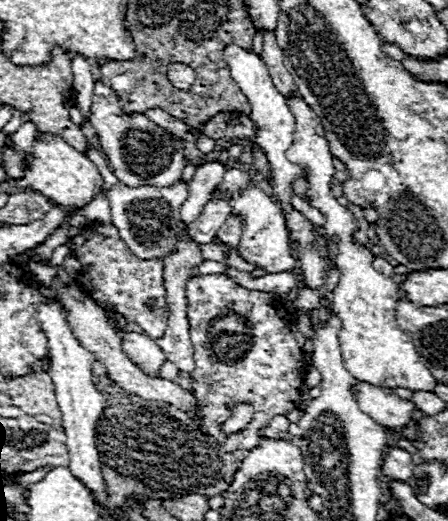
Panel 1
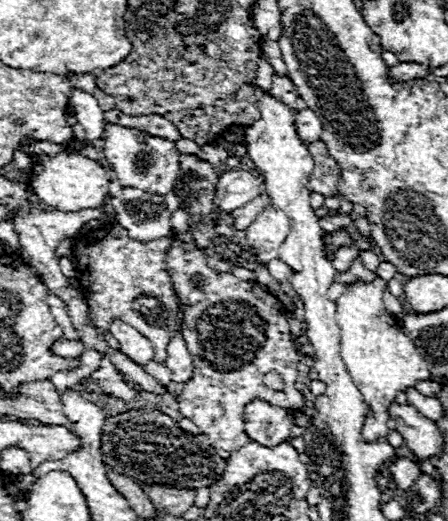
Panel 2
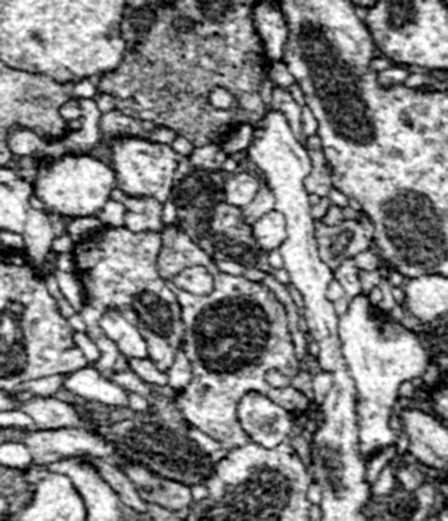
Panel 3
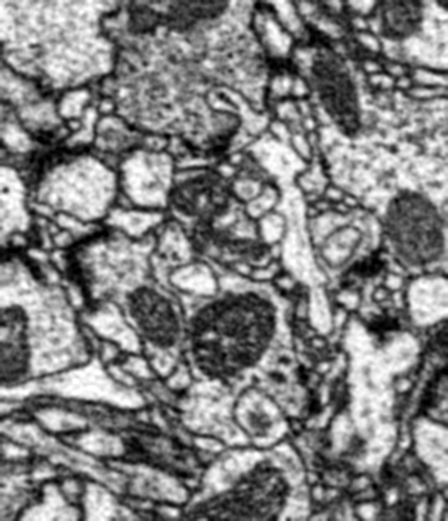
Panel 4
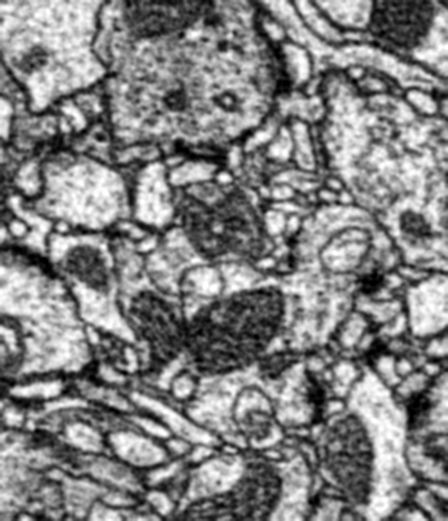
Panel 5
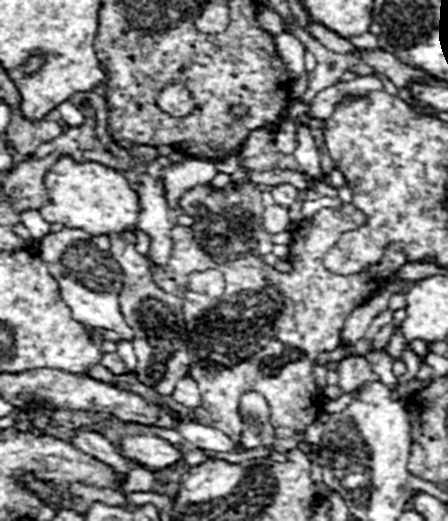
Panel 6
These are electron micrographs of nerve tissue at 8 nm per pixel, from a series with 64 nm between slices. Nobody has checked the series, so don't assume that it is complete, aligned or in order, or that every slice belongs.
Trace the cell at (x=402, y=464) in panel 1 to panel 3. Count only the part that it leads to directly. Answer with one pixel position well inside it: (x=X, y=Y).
(x=411, y=477)

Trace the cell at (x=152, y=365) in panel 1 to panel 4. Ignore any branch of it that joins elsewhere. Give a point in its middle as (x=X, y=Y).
(x=108, y=323)

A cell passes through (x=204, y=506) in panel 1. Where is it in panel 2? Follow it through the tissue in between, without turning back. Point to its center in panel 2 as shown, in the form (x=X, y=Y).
(x=177, y=501)

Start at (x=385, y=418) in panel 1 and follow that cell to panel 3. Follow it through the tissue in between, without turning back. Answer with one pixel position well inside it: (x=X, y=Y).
(x=434, y=445)

